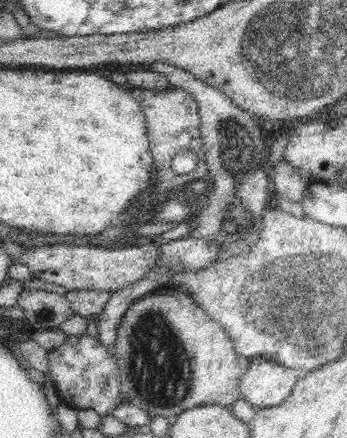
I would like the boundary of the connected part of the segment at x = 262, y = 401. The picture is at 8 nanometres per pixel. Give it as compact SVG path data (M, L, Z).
M255 357L245 365L246 371L239 383L241 398L257 409L285 403L299 379L294 370L265 357Z

